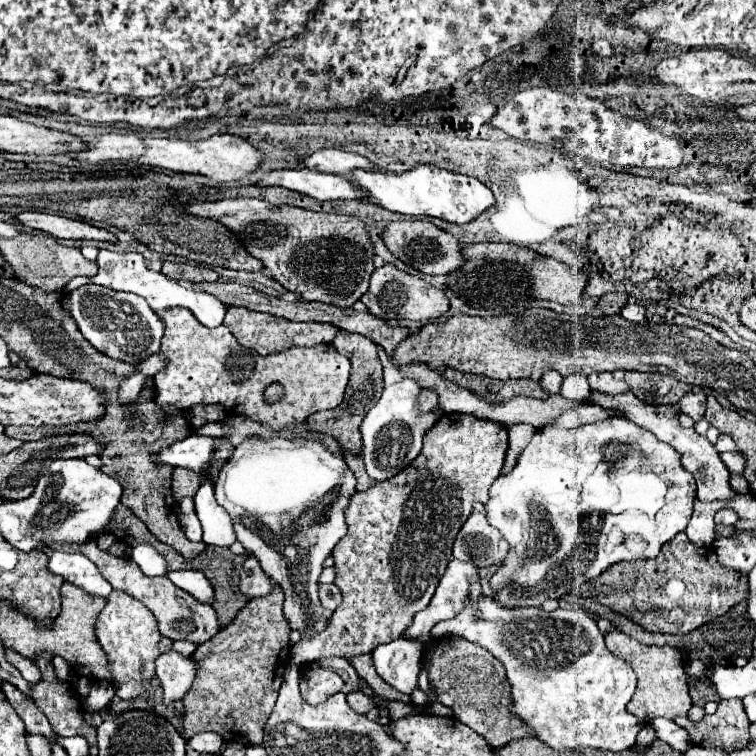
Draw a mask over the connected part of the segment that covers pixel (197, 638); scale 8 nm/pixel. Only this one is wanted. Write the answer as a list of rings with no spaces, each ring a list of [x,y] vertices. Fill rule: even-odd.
[[[88,539],[86,543],[82,543],[78,547],[64,547],[64,551],[84,553],[86,557],[90,557],[90,561],[98,567],[102,577],[114,589],[122,589],[122,591],[134,595],[138,601],[142,601],[154,613],[154,617],[158,621],[158,627],[160,627],[160,633],[164,637],[168,637],[172,641],[186,639],[186,641],[192,641],[192,643],[200,645],[200,643],[210,641],[220,631],[216,611],[212,609],[212,605],[206,607],[206,605],[198,603],[196,599],[192,599],[192,595],[186,595],[186,591],[180,591],[178,587],[174,587],[168,577],[148,577],[148,575],[144,575],[142,569],[132,559],[118,559],[118,557],[108,555],[106,551],[96,547],[94,539]]]

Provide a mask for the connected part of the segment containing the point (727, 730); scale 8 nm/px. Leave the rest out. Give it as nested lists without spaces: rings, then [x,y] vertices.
[[[722,699],[714,715],[704,715],[700,721],[676,719],[676,723],[688,729],[694,745],[714,745],[734,751],[750,739],[750,721],[738,703],[742,703],[742,699]]]

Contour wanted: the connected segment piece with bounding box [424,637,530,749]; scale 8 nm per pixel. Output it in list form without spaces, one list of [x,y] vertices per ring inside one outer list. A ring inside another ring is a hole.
[[[432,637],[424,645],[424,659],[428,661],[428,679],[436,689],[438,701],[450,707],[458,721],[482,735],[490,747],[496,749],[514,739],[530,737],[526,725],[510,715],[510,685],[506,683],[502,665],[482,647],[462,637]]]

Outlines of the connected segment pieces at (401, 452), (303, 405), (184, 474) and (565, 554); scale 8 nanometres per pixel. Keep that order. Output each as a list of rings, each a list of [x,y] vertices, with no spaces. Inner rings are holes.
[[[402,379],[384,389],[380,401],[366,413],[360,423],[362,459],[370,479],[386,481],[406,469],[422,451],[422,437],[434,423],[434,413],[418,413],[420,385],[414,379]]]
[[[172,307],[160,313],[164,323],[160,357],[166,359],[166,367],[154,375],[156,405],[176,405],[186,411],[194,405],[222,405],[228,415],[244,415],[258,423],[264,423],[272,431],[282,431],[290,425],[304,423],[310,415],[334,409],[342,403],[344,389],[350,375],[348,357],[334,351],[330,343],[314,347],[290,347],[272,355],[258,355],[246,347],[240,347],[228,327],[206,329],[184,307]],[[272,383],[284,387],[284,395],[274,405],[266,403],[264,389]]]
[[[174,469],[172,471],[172,497],[180,503],[184,497],[194,497],[198,487],[202,485],[202,475],[192,469]]]
[[[614,417],[576,429],[542,427],[522,451],[516,467],[500,475],[490,487],[486,517],[510,543],[508,559],[494,573],[494,599],[504,607],[534,607],[546,599],[560,599],[586,579],[602,575],[620,561],[656,557],[664,543],[686,529],[696,495],[696,483],[680,463],[680,453],[658,441],[636,423]]]

